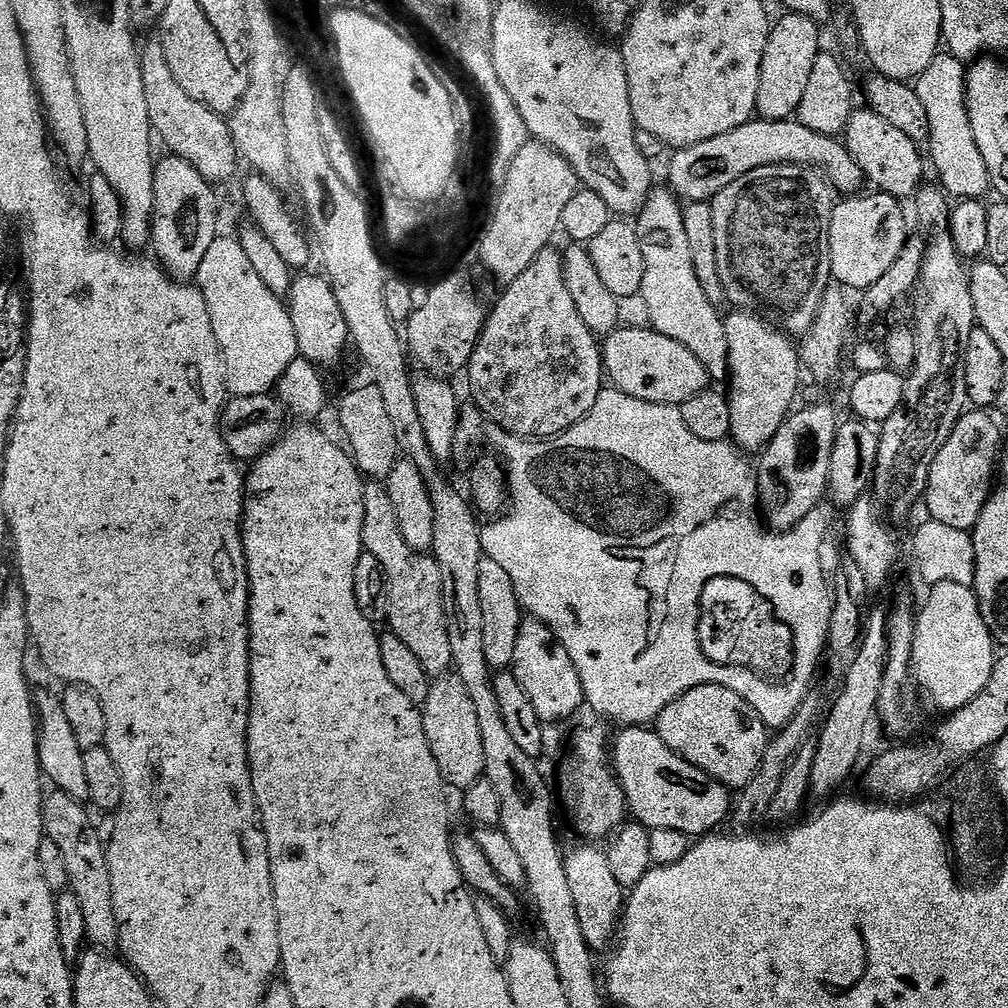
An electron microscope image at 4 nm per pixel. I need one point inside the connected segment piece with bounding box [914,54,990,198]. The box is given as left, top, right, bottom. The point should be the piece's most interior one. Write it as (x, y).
(962, 170)

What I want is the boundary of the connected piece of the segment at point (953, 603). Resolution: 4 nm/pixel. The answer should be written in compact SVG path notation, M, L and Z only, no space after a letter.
M946 581L931 585L929 592L932 593L929 594L924 609L921 612L919 609L916 616L916 633L912 643L912 674L919 691L923 695L925 692L944 711L942 713L951 714L967 706L989 681L994 663L994 641L982 618L980 604L972 588Z

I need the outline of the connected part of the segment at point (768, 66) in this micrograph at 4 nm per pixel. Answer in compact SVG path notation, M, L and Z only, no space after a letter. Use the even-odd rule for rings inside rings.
M784 14L780 21L771 25L766 42L766 54L762 54L762 74L758 78L758 102L756 116L762 120L790 120L793 119L802 102L802 94L810 82L810 73L814 66L814 58L818 58L822 51L820 45L821 25L808 17Z

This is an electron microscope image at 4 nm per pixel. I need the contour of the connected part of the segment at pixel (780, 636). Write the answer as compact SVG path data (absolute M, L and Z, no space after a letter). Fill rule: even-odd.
M710 578L710 582L706 582L702 586L702 598L694 601L695 607L700 613L700 622L698 631L701 641L708 642L712 640L712 660L716 664L729 664L735 666L737 662L748 662L756 668L762 668L770 674L778 674L782 669L782 660L779 655L772 653L772 648L779 649L789 637L788 628L779 628L780 624L772 620L766 600L752 588L746 586L742 582L736 580L728 580L726 578Z

